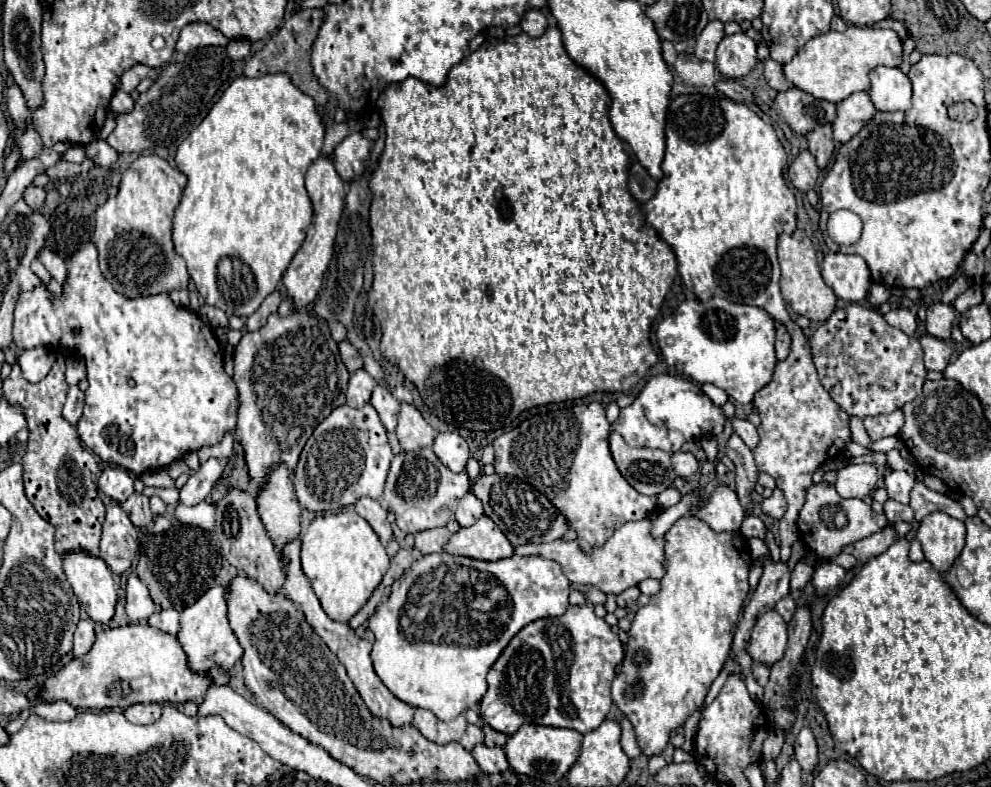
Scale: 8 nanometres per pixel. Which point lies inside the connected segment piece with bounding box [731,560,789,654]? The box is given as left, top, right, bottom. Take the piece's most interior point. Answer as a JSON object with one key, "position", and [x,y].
{"position":[774,584]}

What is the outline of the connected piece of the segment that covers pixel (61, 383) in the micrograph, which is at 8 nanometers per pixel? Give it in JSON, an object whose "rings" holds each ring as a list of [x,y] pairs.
{"rings":[[[59,358],[41,382],[27,382],[17,362],[13,364],[9,378],[3,380],[5,398],[25,408],[27,424],[31,430],[27,454],[21,462],[25,494],[29,502],[35,506],[41,518],[57,528],[55,548],[59,554],[71,550],[87,550],[89,554],[99,556],[101,524],[105,520],[105,504],[97,492],[101,470],[95,454],[81,444],[77,428],[69,424],[61,414],[67,390],[69,384],[65,382],[65,358]]]}

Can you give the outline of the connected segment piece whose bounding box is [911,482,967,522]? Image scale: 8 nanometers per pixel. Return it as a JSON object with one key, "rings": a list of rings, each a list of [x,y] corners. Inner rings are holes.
{"rings":[[[917,482],[915,488],[911,490],[911,508],[915,512],[915,520],[917,522],[921,522],[923,516],[927,516],[929,512],[937,512],[937,510],[947,512],[949,516],[953,516],[953,518],[957,518],[961,522],[967,518],[957,500],[927,488],[923,482]]]}

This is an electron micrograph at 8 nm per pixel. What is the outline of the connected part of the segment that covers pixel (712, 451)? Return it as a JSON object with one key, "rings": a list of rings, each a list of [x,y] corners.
{"rings":[[[704,436],[700,439],[701,448],[705,451],[710,462],[716,460],[718,454],[718,442],[715,436]]]}

